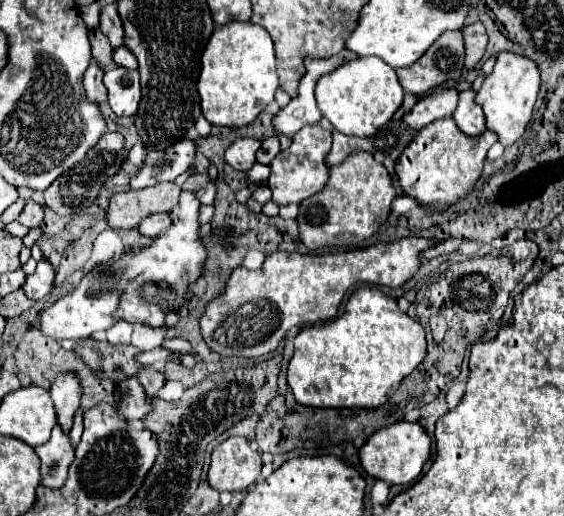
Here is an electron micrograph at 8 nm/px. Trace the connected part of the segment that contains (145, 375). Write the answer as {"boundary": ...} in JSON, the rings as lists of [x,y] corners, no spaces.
{"boundary":[[[140,369],[138,371],[138,381],[142,383],[142,387],[146,389],[146,393],[150,395],[150,397],[154,397],[156,393],[158,393],[158,389],[164,385],[164,381],[166,381],[166,377],[164,377],[164,373],[162,371],[156,371],[156,369]]]}

